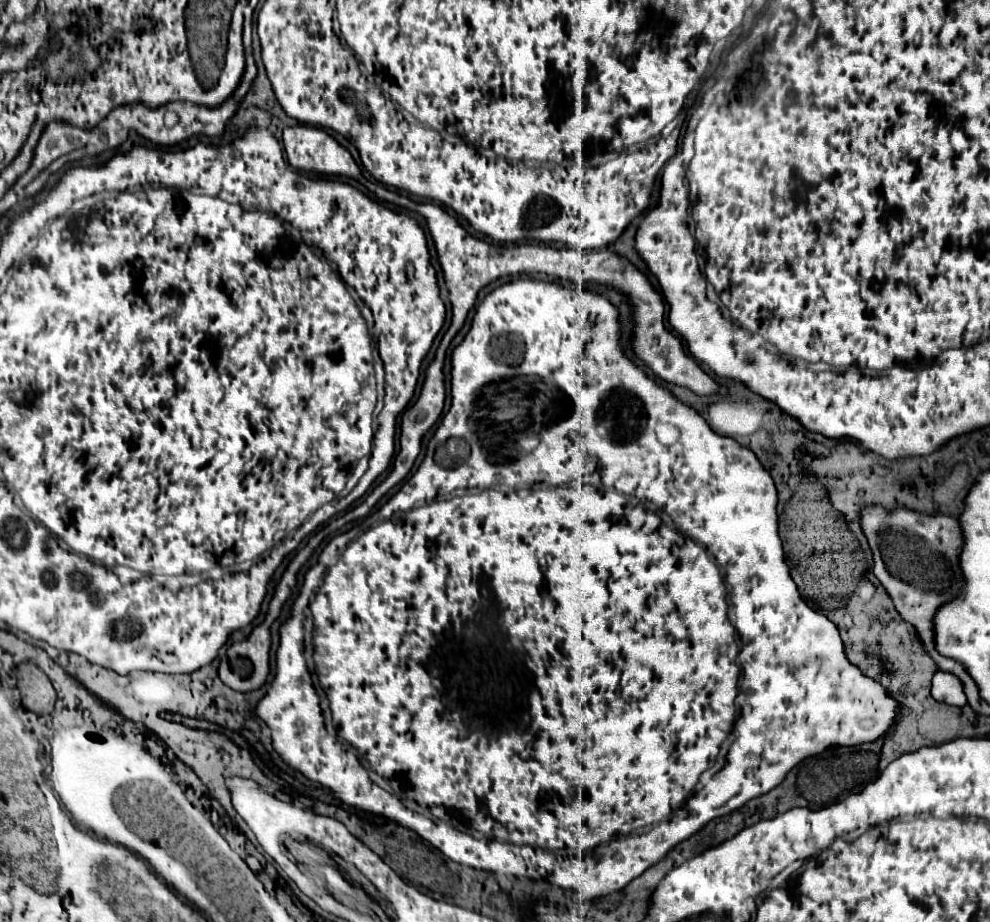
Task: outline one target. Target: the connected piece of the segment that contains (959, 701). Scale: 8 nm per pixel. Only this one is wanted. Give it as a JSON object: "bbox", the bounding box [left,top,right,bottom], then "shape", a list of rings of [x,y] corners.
{"bbox":[931,673,965,707],"shape":[[[935,673],[933,675],[933,687],[931,687],[931,697],[935,701],[947,703],[947,705],[955,705],[955,707],[963,707],[965,701],[965,693],[961,689],[961,683],[957,681],[957,677],[949,675],[949,673]]]}

